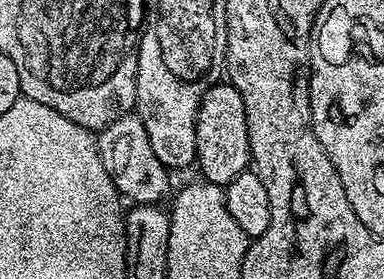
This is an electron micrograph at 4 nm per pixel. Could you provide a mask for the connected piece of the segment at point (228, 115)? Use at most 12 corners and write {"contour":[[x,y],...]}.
{"contour":[[212,85],[199,99],[195,159],[226,187],[251,165],[241,91]]}

